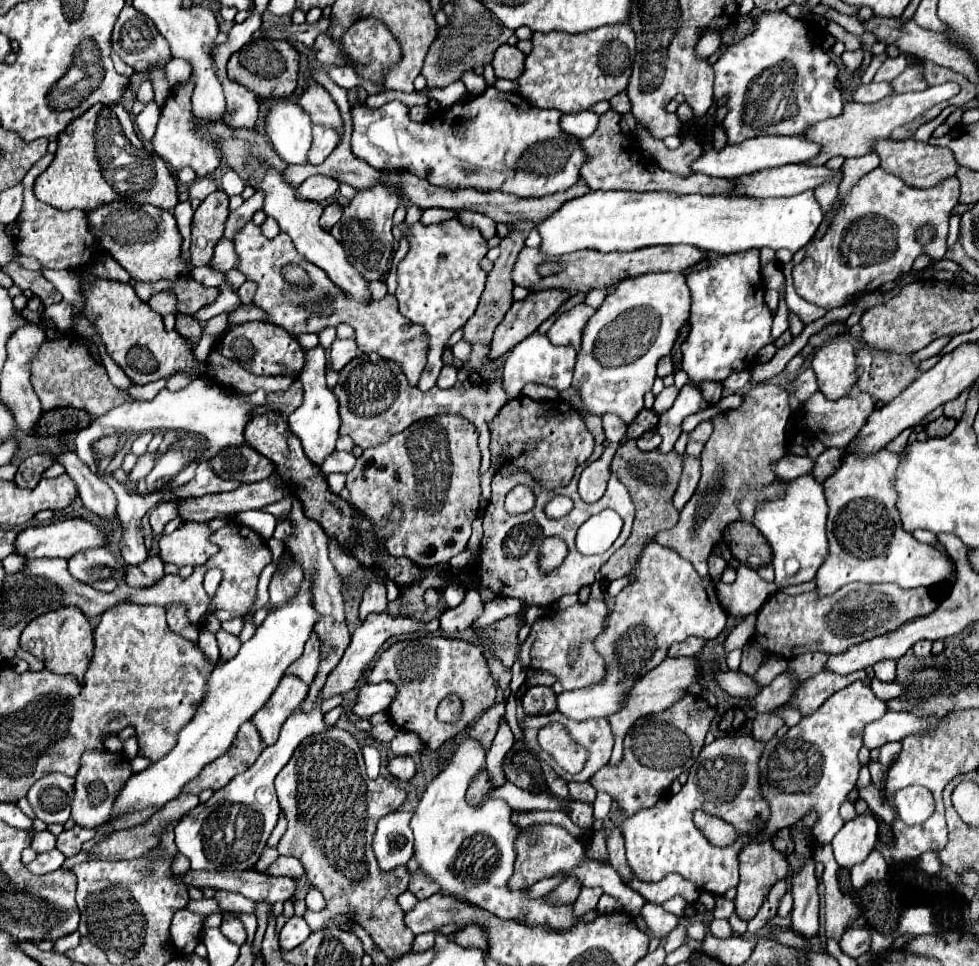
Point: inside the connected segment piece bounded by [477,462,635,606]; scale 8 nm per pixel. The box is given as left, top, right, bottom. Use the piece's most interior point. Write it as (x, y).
(510, 549)

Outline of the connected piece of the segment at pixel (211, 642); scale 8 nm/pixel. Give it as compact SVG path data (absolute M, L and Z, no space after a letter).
M202 628L198 641L202 652L210 658L213 664L217 664L220 660L220 652L215 634Z

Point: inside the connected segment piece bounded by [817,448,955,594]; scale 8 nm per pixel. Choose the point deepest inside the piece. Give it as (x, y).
(868, 544)

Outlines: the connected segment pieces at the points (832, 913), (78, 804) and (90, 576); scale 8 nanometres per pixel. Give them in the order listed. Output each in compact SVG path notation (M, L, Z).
M815 844L813 856L817 860L821 860L825 866L823 876L821 876L821 880L825 884L825 918L827 918L825 930L827 930L827 936L833 936L835 940L839 940L841 934L845 932L847 922L857 918L859 910L857 910L853 898L849 894L841 892L841 888L839 888L837 874L841 870L841 866L833 858L831 844Z
M87 752L81 758L79 774L75 776L75 800L73 800L73 812L71 818L81 828L95 828L103 824L111 816L111 804L115 800L115 794L123 782L131 776L129 762L125 762L121 756L115 756L111 752Z
M107 548L85 550L69 558L71 574L101 592L113 592L125 582L125 564Z

